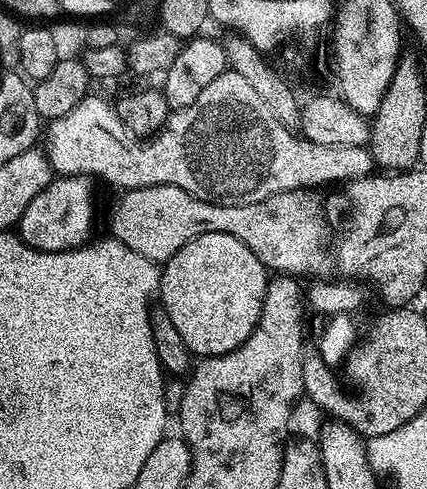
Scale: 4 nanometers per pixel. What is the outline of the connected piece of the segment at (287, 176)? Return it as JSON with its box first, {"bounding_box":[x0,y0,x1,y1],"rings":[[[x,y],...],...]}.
{"bounding_box":[47,69,375,205],"rings":[[[226,69],[215,77],[193,105],[172,112],[166,119],[165,126],[148,141],[142,142],[134,135],[125,120],[117,114],[116,106],[100,99],[96,93],[86,95],[75,109],[71,109],[71,113],[67,113],[67,117],[52,120],[48,124],[47,135],[48,131],[47,156],[58,176],[98,175],[99,178],[121,187],[120,189],[154,187],[157,183],[166,183],[215,205],[255,205],[255,201],[275,197],[275,193],[321,189],[324,183],[340,184],[350,179],[361,179],[375,167],[368,146],[315,145],[294,128],[279,121],[279,117],[271,113],[267,101],[263,101],[263,97],[259,97],[259,93],[251,89],[251,81],[247,81],[247,77],[239,77],[239,73],[231,69]]]}

